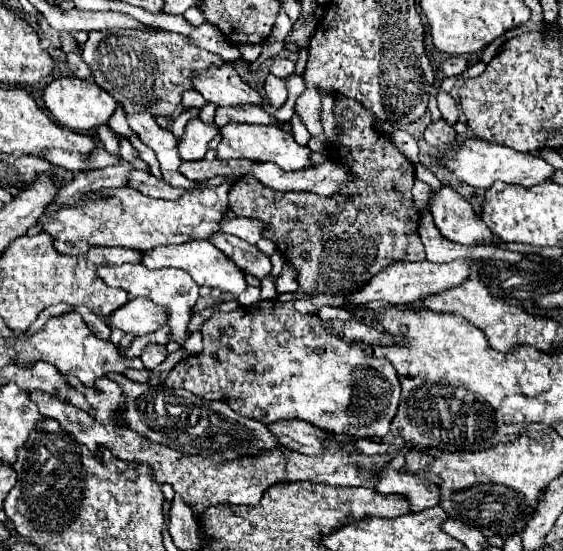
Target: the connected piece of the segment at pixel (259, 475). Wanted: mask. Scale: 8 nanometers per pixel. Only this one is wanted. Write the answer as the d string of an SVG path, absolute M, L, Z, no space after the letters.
M69 376L73 388L85 394L89 404L97 410L97 416L91 418L87 412L73 408L69 404L61 404L57 396L45 396L45 392L31 392L31 400L39 406L39 412L45 418L53 418L61 424L65 432L71 434L73 440L83 442L91 452L99 454L101 448L109 448L113 456L123 462L137 462L151 466L151 478L157 484L171 484L173 490L185 500L185 504L193 510L193 516L199 520L209 506L219 504L245 504L255 506L261 502L263 492L279 482L317 482L329 486L365 486L373 488L377 484L377 470L387 464L389 456L361 456L353 452L353 448L345 444L327 444L327 452L321 456L305 456L301 452L293 452L291 448L275 448L259 458L241 458L223 464L215 464L201 456L181 454L177 450L167 448L165 444L151 442L149 438L129 432L129 428L121 428L113 424L113 412L117 412L117 404L121 404L121 388L109 378L97 380L93 388L85 388L77 378Z

